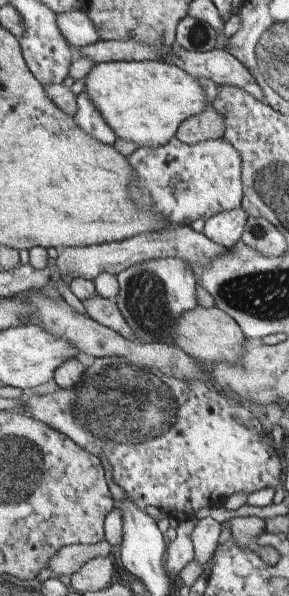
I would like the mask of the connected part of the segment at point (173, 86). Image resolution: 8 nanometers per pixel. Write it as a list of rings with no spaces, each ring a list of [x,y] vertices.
[[[163,60],[116,61],[95,64],[86,73],[84,91],[99,108],[100,115],[108,121],[108,127],[114,129],[116,136],[126,139],[126,141],[132,141],[138,148],[156,148],[166,145],[175,138],[179,127],[188,118],[206,111],[211,106],[197,79],[188,75],[183,68]]]

